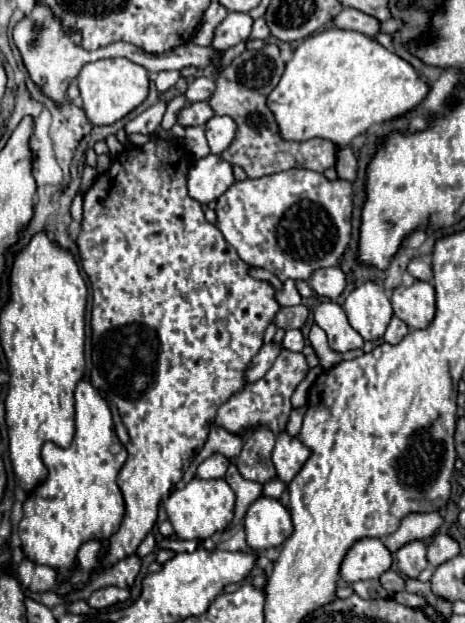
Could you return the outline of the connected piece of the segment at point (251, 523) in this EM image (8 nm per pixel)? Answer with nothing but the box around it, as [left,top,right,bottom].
[245,496,293,550]

